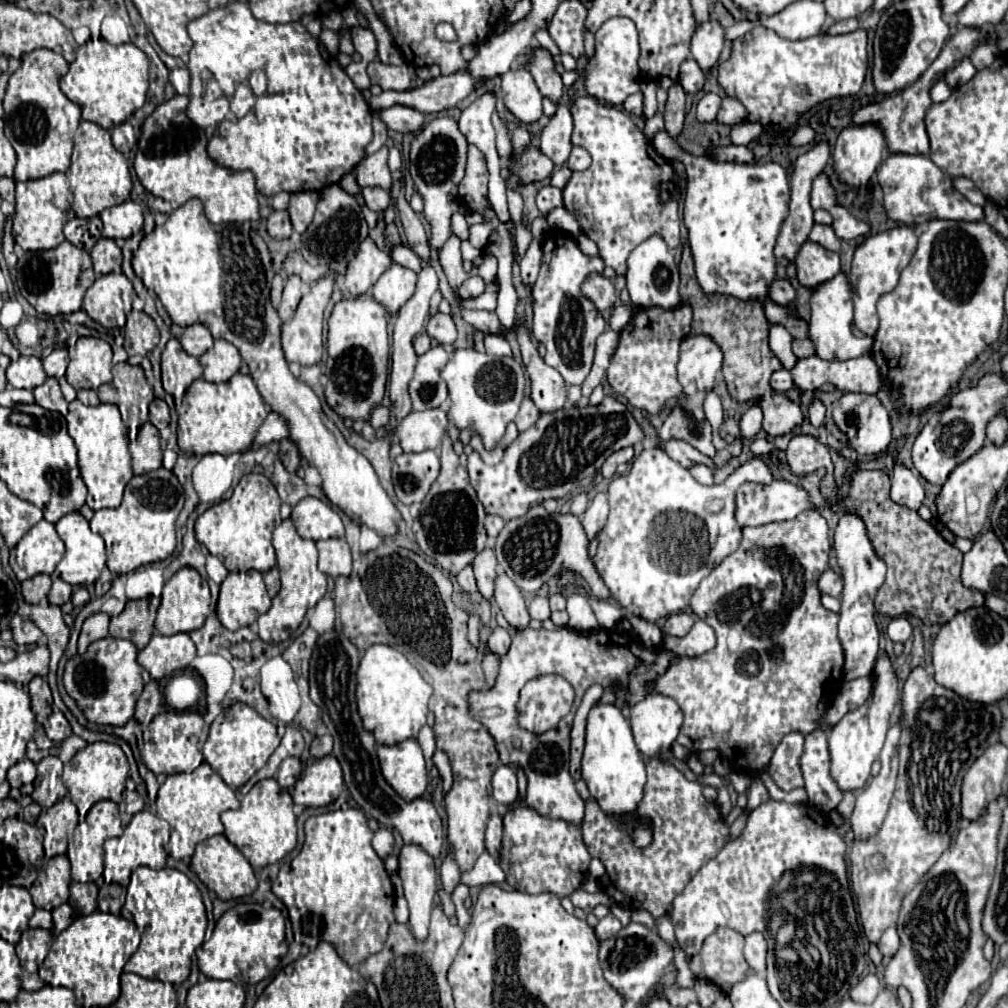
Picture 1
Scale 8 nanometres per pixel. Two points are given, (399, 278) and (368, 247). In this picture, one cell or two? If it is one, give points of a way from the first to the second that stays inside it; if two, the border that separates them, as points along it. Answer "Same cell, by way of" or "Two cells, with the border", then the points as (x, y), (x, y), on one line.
Two cells, with the border (370, 294), (373, 285), (377, 283), (379, 277), (385, 271), (390, 269), (390, 264), (394, 262)

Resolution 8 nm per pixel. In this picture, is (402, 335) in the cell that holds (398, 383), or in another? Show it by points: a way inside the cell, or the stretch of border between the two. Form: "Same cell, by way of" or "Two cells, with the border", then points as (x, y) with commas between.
Same cell, by way of (399, 359)

